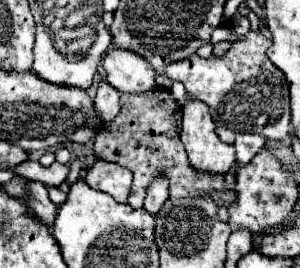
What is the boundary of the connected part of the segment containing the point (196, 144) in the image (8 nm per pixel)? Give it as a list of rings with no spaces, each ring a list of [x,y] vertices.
[[[186,100],[182,106],[182,130],[180,130],[180,140],[184,142],[188,160],[192,162],[192,168],[196,172],[212,172],[212,174],[226,174],[234,162],[236,162],[236,150],[230,144],[224,144],[216,136],[216,126],[212,122],[210,110],[204,102],[198,100]]]

